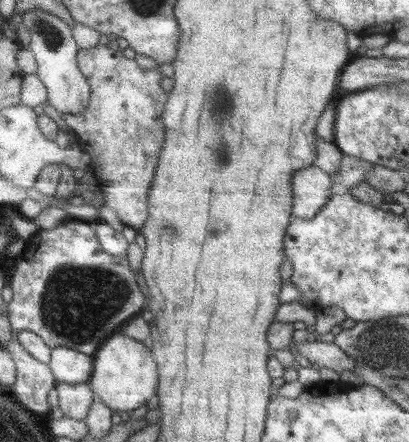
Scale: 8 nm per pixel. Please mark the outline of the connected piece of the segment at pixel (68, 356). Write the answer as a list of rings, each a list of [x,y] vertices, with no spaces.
[[[57,347],[50,350],[47,366],[58,381],[67,384],[83,383],[92,373],[92,357],[78,350]]]

